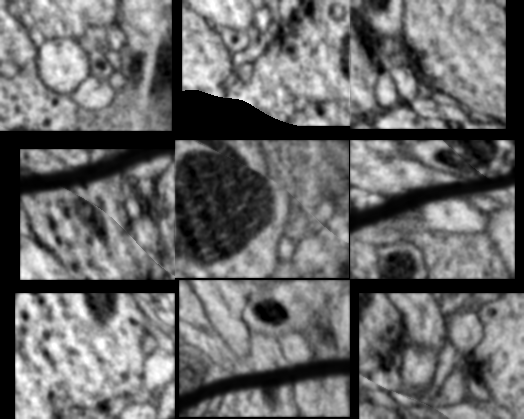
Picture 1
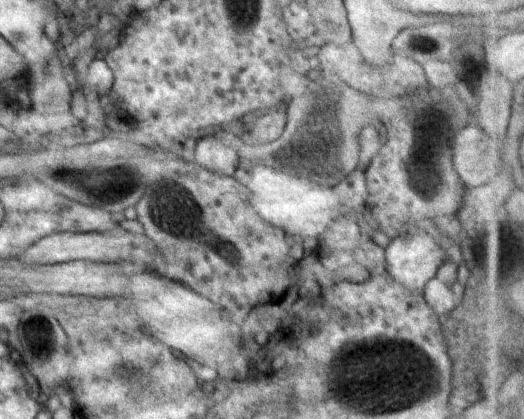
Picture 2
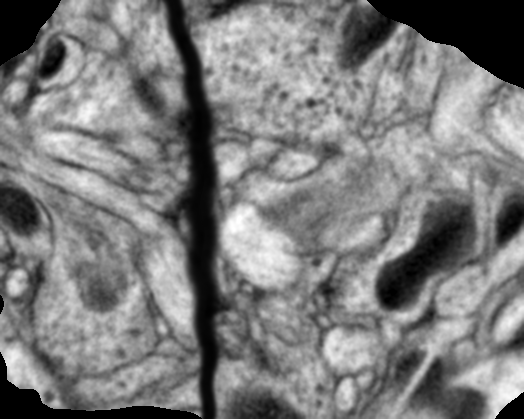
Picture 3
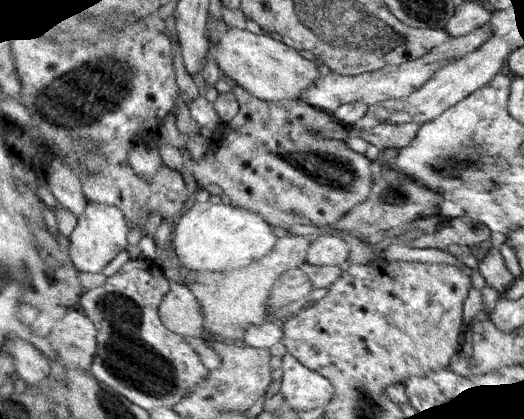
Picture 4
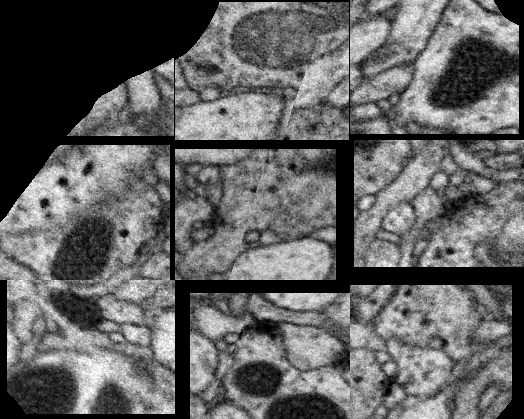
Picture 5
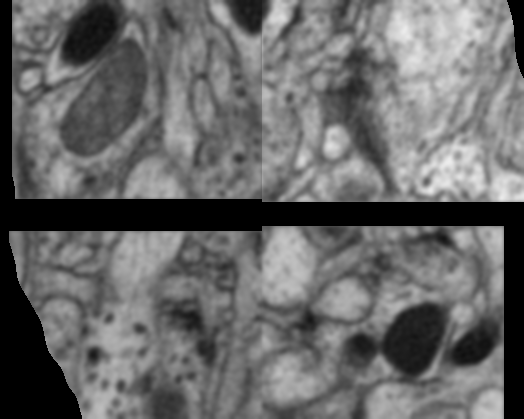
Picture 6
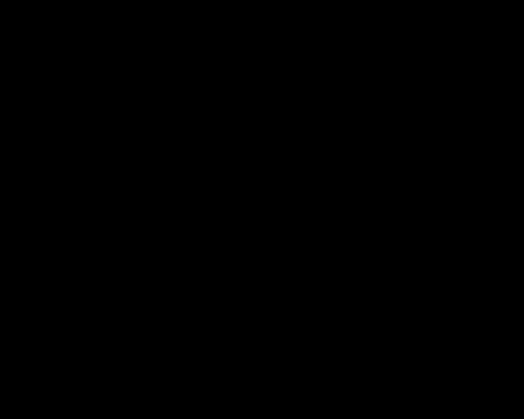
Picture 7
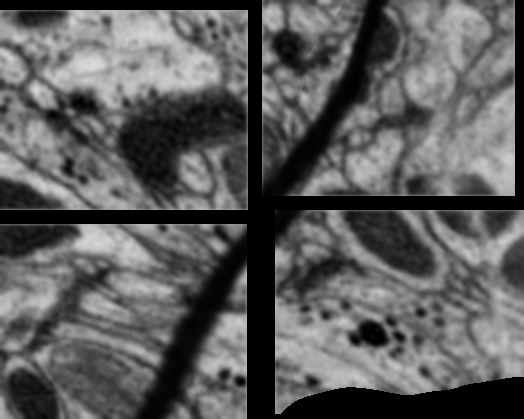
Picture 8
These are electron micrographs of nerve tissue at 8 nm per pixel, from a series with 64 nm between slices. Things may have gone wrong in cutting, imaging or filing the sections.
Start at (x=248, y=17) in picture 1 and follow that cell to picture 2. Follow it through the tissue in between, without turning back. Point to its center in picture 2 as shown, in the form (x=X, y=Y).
(x=180, y=318)

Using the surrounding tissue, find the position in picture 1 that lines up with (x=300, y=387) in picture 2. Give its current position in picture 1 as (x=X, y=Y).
(x=322, y=63)

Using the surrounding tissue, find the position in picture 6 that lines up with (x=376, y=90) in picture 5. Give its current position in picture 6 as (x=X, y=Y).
(x=222, y=72)

